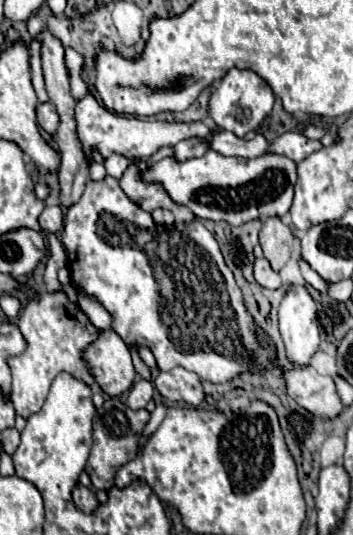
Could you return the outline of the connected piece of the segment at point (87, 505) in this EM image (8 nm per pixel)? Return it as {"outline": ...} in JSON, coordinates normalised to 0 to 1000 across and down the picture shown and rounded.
{"outline":[[[215,907],[210,918],[204,918],[204,929],[210,929],[210,940],[221,951],[232,951],[238,959],[261,959],[272,948],[278,948],[278,933],[266,925],[261,914],[238,910],[238,907]]]}

